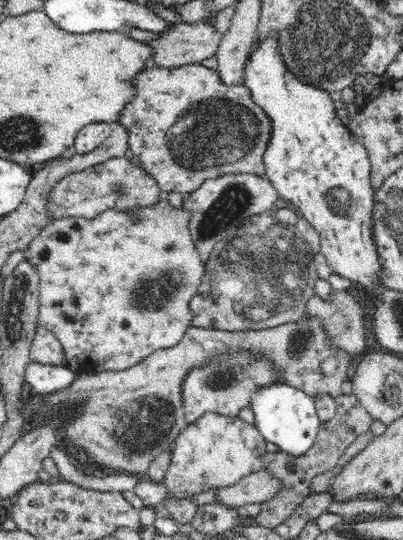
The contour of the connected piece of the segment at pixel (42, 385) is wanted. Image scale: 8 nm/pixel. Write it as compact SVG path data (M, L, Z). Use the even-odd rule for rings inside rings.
M32 360L28 361L28 365L24 369L24 376L27 391L38 395L65 389L77 377L64 365L44 365Z

